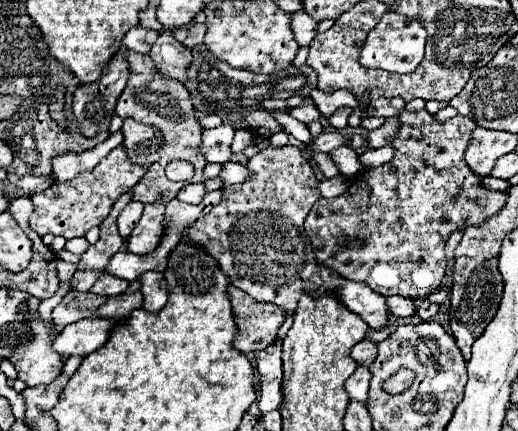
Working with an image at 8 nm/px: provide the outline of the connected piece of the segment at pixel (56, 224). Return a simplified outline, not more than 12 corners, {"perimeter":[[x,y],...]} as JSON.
{"perimeter":[[119,145],[31,195],[39,235],[83,237],[145,175]]}

